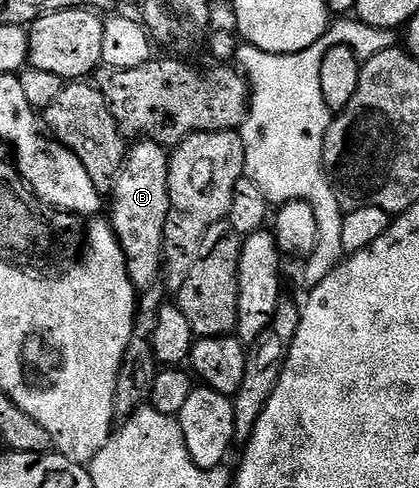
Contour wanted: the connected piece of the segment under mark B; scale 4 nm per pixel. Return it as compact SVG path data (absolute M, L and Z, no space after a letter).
M138 140L129 147L126 163L114 181L112 197L114 203L109 203L108 221L118 236L118 242L126 256L126 267L130 272L130 279L136 288L145 288L159 281L164 270L162 249L166 243L166 223L170 221L170 154L167 147L161 146L153 140Z

